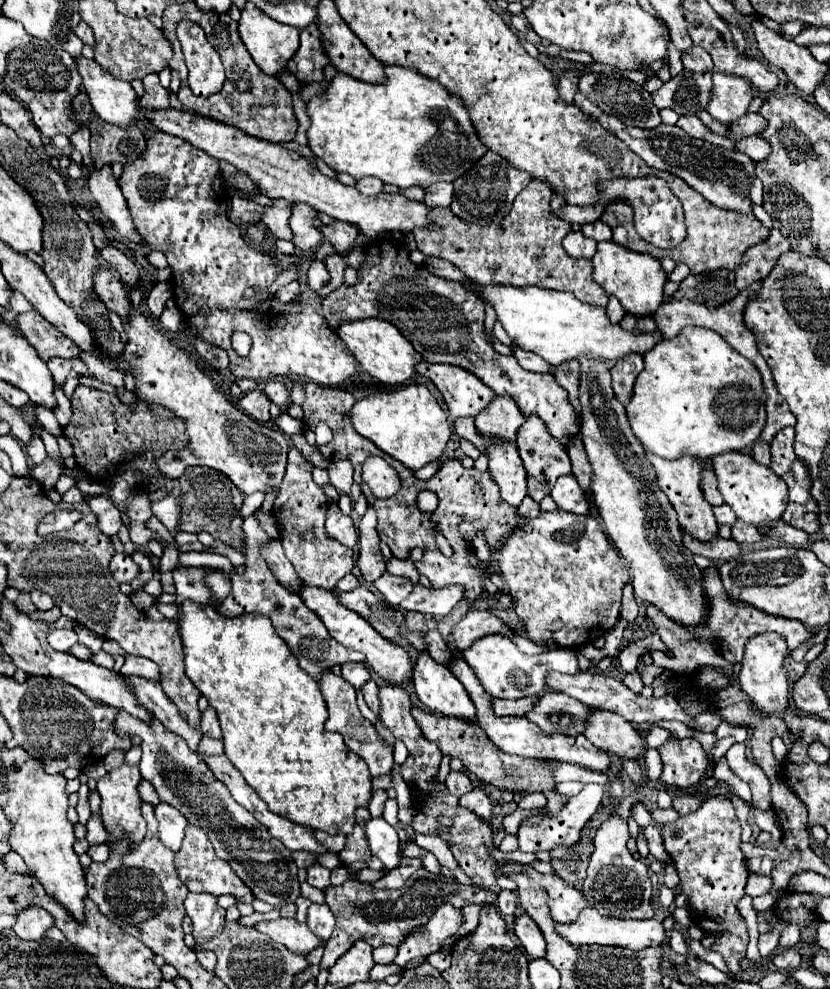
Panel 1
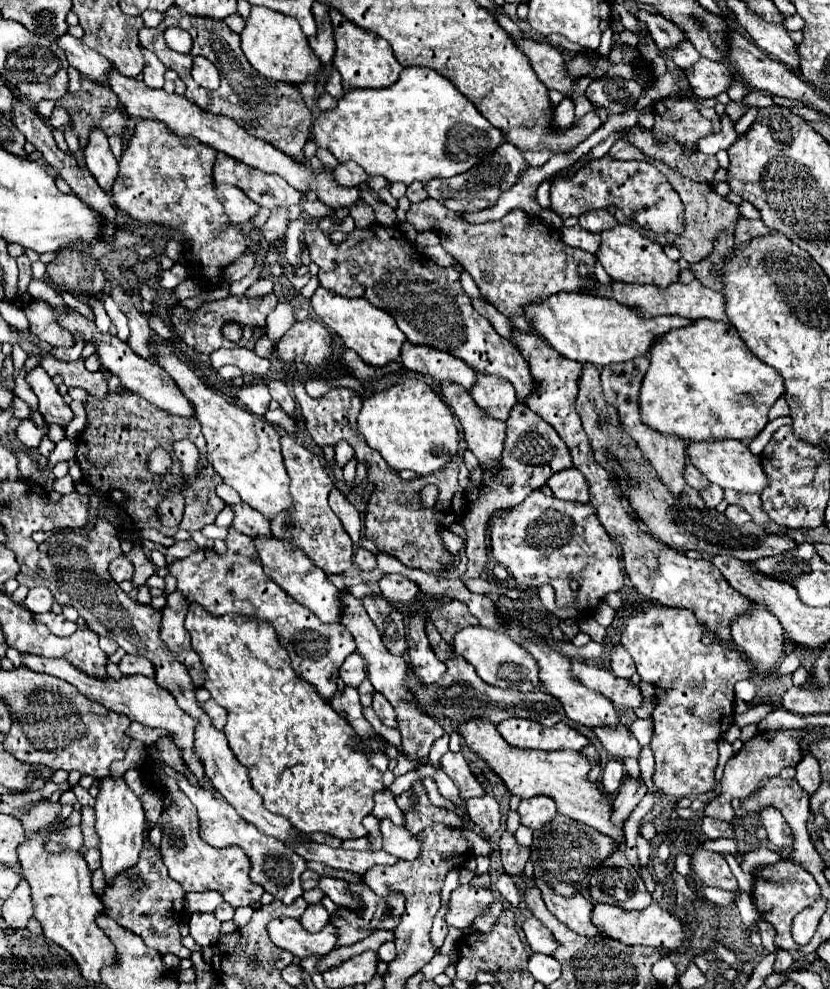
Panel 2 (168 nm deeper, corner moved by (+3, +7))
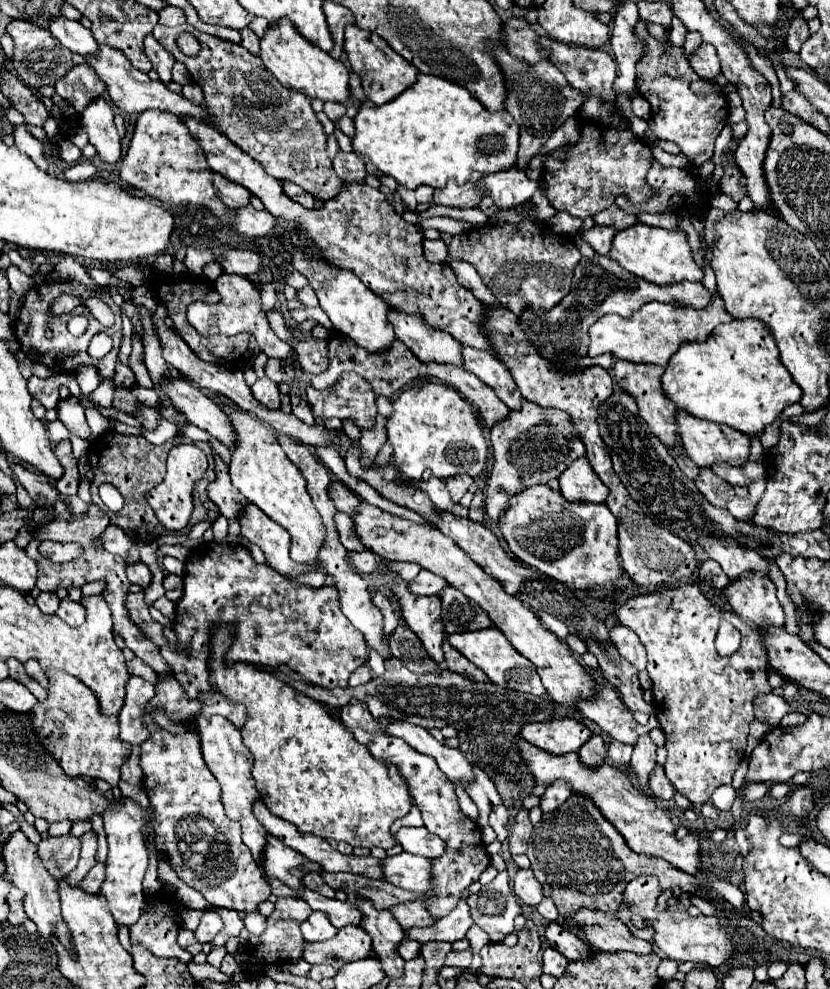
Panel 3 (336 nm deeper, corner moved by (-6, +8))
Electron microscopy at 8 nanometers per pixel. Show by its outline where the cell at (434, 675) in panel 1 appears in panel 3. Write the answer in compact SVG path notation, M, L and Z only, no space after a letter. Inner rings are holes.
M406 580L392 582L394 594L402 606L402 618L410 630L416 632L420 642L424 644L428 656L434 662L444 660L442 638L446 634L442 622L442 608L438 596L414 596L408 592Z

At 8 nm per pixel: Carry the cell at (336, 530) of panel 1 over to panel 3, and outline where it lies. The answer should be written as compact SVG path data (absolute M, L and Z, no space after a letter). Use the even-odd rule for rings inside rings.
M340 480L332 482L332 486L330 486L330 498L334 500L334 504L336 504L336 508L340 512L350 514L350 516L356 512L358 504L360 504L360 498L350 488L346 488Z

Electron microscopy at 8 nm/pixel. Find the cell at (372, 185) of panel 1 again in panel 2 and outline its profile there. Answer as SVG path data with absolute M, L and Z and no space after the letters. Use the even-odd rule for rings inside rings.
M347 161L347 163L339 163L333 169L333 179L343 187L357 187L359 183L367 181L367 173L357 163Z

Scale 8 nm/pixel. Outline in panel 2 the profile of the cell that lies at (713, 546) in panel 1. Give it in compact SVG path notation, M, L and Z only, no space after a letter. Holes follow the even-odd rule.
M585 365L585 373L581 377L581 391L577 395L577 411L583 421L585 433L589 435L591 447L595 451L595 461L609 471L607 455L613 455L615 461L625 469L625 473L633 481L637 481L637 487L633 489L625 489L625 485L621 485L621 491L625 493L625 499L629 501L633 513L649 529L649 533L665 541L665 545L669 545L671 549L681 551L681 553L685 551L709 553L707 557L731 555L741 561L757 561L757 559L773 557L773 555L779 555L783 551L791 551L797 547L797 543L789 535L769 533L753 521L745 525L733 525L723 513L719 513L717 509L709 509L693 487L685 487L685 491L679 497L675 497L661 483L655 469L649 465L649 461L637 447L637 441L629 437L629 433L621 427L617 409L603 399L601 379L599 379L599 371L595 365Z

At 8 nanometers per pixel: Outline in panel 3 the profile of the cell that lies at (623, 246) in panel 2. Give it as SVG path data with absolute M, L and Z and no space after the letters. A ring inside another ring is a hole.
M642 222L616 232L610 258L616 260L622 268L632 272L638 278L644 278L652 284L674 284L680 280L700 282L704 272L700 266L694 264L690 256L690 246L686 240L686 234L682 230L664 230L664 228L652 228Z

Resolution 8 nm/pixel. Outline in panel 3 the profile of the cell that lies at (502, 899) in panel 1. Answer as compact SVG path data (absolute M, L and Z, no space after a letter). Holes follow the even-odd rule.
M518 870L514 878L514 892L526 906L538 906L544 898L540 882L534 878L532 870Z

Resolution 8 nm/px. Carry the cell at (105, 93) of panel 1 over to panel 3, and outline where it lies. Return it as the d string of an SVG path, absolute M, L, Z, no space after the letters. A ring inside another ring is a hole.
M60 16L50 22L50 32L54 38L58 38L58 42L64 48L68 48L74 54L88 58L98 52L98 42L92 38L92 32L84 28L80 22L72 22Z

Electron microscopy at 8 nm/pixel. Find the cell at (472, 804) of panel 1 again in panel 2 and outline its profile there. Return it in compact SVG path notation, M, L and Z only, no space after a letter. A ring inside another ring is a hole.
M485 795L485 797L477 797L477 799L469 799L467 811L469 811L471 821L475 825L479 825L487 835L493 835L499 829L501 813L499 813L499 803L493 797Z

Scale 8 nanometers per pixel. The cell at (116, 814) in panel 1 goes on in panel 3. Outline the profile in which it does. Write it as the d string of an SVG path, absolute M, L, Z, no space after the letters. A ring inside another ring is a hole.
M122 796L116 798L110 808L104 812L104 830L108 836L108 858L106 858L106 880L100 888L100 896L108 900L108 908L118 926L130 926L138 920L144 910L142 880L148 868L148 850L144 842L144 808L136 800Z

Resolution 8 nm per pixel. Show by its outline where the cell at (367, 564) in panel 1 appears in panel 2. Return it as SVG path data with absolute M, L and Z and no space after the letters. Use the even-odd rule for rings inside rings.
M357 549L357 553L355 553L355 565L359 567L359 569L375 569L377 567L377 563L375 563L375 555L371 553L371 551L367 551L367 549Z

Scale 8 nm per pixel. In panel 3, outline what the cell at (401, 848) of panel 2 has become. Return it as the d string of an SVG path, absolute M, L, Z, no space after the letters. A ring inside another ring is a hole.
M402 826L394 834L394 838L404 848L404 852L426 856L426 858L438 858L444 852L444 846L446 846L438 836L430 834L424 826L422 828L406 828L406 826Z

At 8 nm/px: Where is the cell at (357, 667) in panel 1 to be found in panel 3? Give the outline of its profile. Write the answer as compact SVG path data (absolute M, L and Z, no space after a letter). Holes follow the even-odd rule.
M362 664L362 668L356 668L348 680L350 686L362 686L362 684L368 684L372 680L372 670L368 664Z

